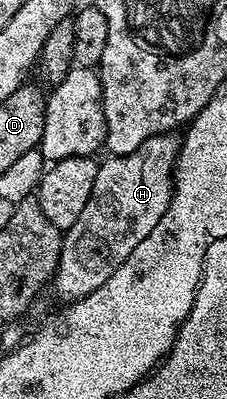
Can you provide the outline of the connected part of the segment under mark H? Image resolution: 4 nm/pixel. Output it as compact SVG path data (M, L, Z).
M172 132L160 133L135 147L131 155L109 155L98 164L91 196L83 211L79 211L79 219L64 230L61 239L61 254L51 289L62 297L62 302L78 301L91 295L95 287L103 287L119 271L123 259L155 231L155 223L163 219L173 194L173 168L181 150L180 140L173 136Z

